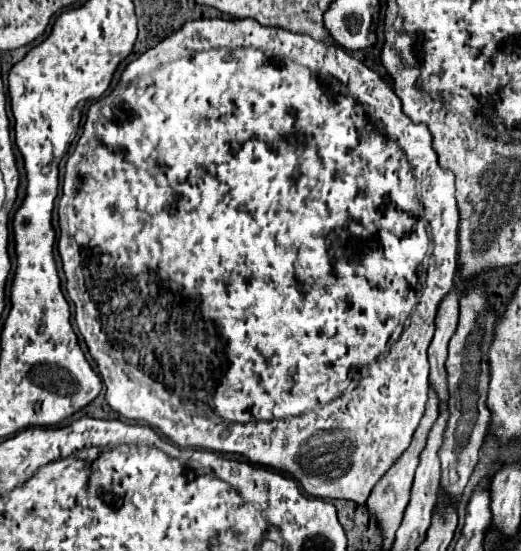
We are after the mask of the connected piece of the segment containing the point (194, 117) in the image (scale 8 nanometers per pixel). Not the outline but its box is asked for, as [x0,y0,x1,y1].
[58,18,458,504]

